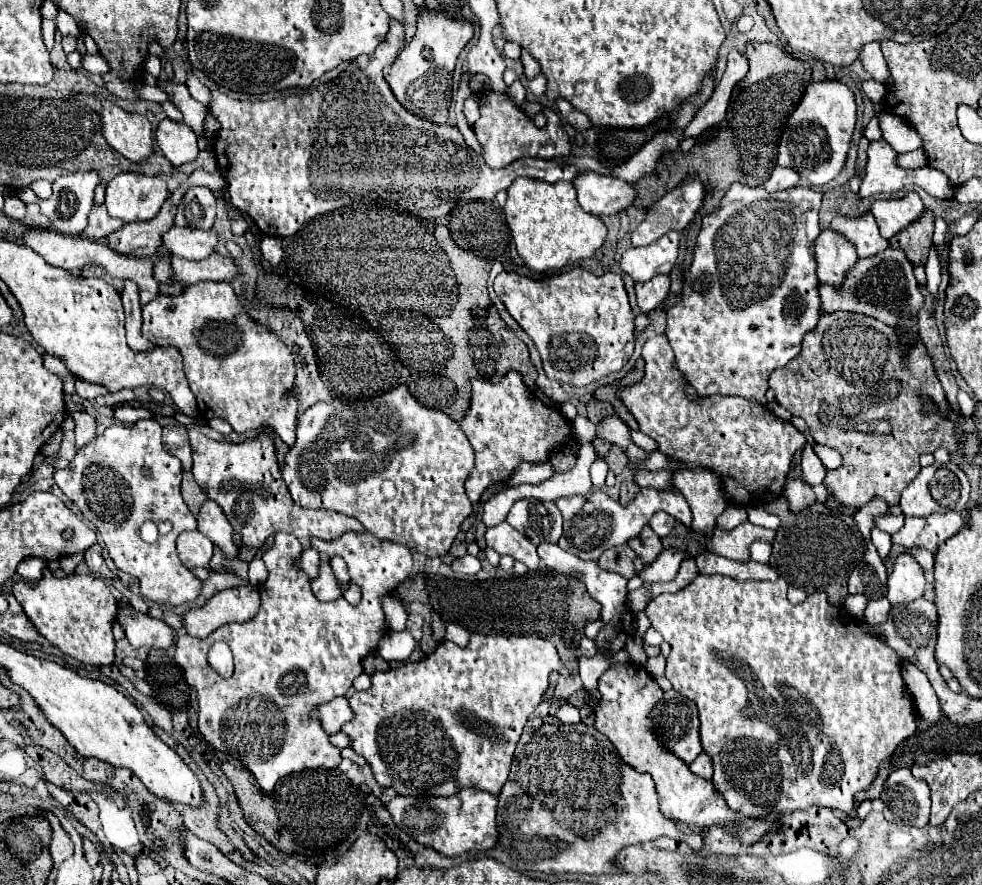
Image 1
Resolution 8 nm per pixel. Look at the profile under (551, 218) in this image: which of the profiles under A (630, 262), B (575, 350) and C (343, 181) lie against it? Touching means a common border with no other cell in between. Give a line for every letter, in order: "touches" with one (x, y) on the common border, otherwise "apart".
A: apart
B: touches (558, 271)
C: touches (539, 179)

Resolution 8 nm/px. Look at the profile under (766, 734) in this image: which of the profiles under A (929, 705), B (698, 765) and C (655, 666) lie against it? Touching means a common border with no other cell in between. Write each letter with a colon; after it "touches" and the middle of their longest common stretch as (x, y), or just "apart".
A: touches (907, 688)
B: touches (712, 762)
C: touches (665, 667)

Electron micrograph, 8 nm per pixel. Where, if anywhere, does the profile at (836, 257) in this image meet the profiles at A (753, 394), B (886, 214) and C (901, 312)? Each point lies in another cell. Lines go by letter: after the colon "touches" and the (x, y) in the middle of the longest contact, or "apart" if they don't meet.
A: touches (816, 259)
B: apart
C: touches (843, 280)

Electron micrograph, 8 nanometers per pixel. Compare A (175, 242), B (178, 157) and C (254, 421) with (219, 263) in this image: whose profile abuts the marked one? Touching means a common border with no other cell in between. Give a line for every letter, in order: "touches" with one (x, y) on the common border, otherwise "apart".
A: touches (191, 259)
B: apart
C: touches (209, 280)

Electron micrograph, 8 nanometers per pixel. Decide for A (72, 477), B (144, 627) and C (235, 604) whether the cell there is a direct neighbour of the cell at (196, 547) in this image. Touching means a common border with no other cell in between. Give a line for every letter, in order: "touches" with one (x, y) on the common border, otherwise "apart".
A: touches (176, 548)
B: apart
C: apart

